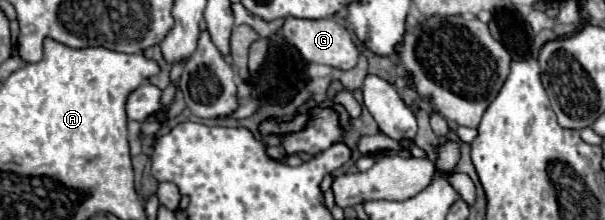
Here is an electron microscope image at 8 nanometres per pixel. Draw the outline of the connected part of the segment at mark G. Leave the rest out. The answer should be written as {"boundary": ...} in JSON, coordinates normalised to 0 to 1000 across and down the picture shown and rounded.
{"boundary":[[[474,82],[471,109],[468,109],[468,155],[474,164],[474,182],[481,182],[481,200],[488,200],[488,218],[494,218],[498,255],[511,282],[540,291],[540,300],[560,309],[560,318],[580,318],[590,291],[593,236],[583,200],[583,173],[580,173],[577,136],[564,127],[564,109],[557,109],[547,82],[537,82],[537,91]]]}

